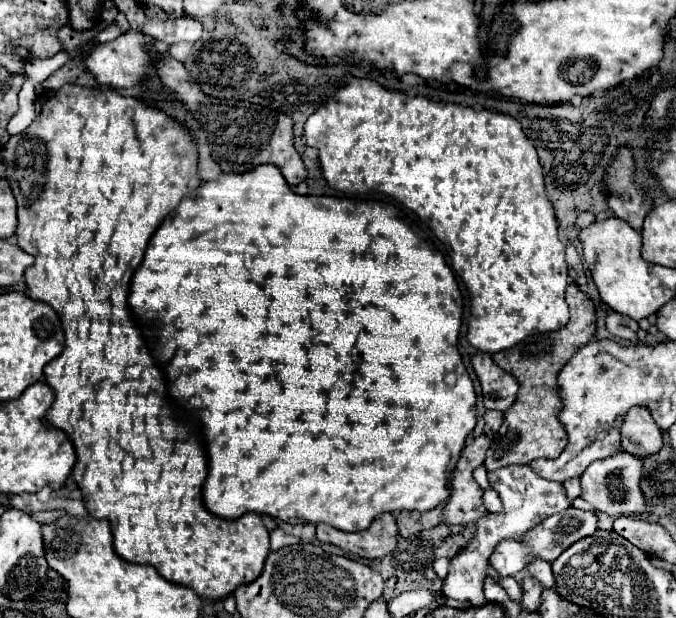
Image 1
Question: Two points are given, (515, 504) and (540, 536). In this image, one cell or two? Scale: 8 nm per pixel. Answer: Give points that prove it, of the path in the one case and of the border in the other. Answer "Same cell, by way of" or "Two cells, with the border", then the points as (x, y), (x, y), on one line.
Two cells, with the border (498, 547), (498, 544), (501, 544), (504, 540), (521, 540), (521, 537), (526, 535), (526, 532), (541, 524), (545, 517), (563, 512), (568, 508)

